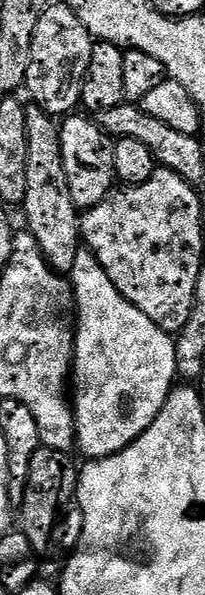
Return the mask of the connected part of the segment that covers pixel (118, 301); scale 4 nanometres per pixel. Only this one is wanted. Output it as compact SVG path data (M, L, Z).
M80 247L69 274L71 292L75 294L75 360L73 362L73 408L75 439L84 458L111 457L129 447L151 426L165 407L172 389L177 385L177 351L175 337L166 333L145 311L133 307L109 279L105 267L93 250Z

